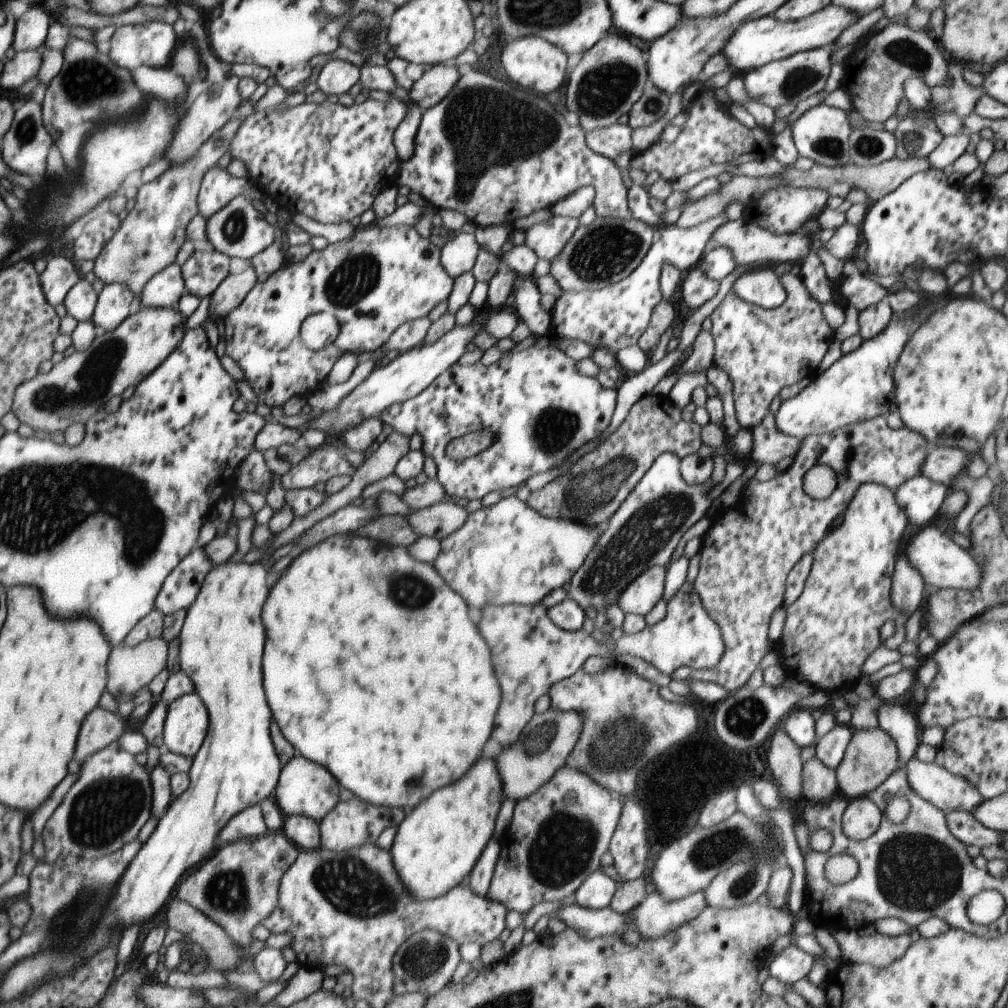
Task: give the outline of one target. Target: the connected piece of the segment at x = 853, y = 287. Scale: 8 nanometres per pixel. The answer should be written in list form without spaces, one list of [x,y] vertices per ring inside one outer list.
[[[845,260],[843,263],[838,290],[843,304],[854,308],[858,313],[878,304],[888,295],[888,292],[879,284],[865,278],[851,260]]]

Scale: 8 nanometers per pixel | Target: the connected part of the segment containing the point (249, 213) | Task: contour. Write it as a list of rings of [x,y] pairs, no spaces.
[[[249,195],[237,196],[226,208],[208,221],[208,241],[214,249],[229,257],[251,260],[275,242],[277,229],[265,220],[264,214],[253,206]]]

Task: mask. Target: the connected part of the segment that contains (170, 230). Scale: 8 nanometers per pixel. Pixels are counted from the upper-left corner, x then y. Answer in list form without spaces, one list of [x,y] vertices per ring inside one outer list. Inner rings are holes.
[[[243,118],[232,119],[197,152],[197,155],[190,162],[179,167],[171,166],[161,176],[150,183],[144,184],[138,190],[135,208],[129,214],[125,214],[126,220],[122,222],[115,237],[105,246],[103,253],[95,261],[96,266],[93,272],[100,280],[106,285],[127,284],[134,296],[141,300],[148,283],[159,272],[166,270],[177,262],[177,254],[181,252],[181,246],[188,239],[187,228],[191,225],[195,216],[200,214],[198,197],[207,172],[210,172],[217,162],[230,151],[232,140],[242,126],[242,122]]]

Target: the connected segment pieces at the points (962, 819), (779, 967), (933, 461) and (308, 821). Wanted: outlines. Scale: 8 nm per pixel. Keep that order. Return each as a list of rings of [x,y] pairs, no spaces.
[[[969,811],[947,812],[944,818],[950,833],[962,844],[976,846],[979,849],[983,846],[1001,846],[1002,844],[1002,832],[984,828],[971,817]]]
[[[793,941],[767,965],[769,977],[783,985],[793,985],[804,979],[811,969],[815,957],[798,950]]]
[[[929,446],[919,473],[947,488],[950,481],[963,471],[967,458],[968,454],[960,449]]]
[[[307,816],[286,818],[283,832],[299,850],[313,851],[322,847],[321,824]]]

